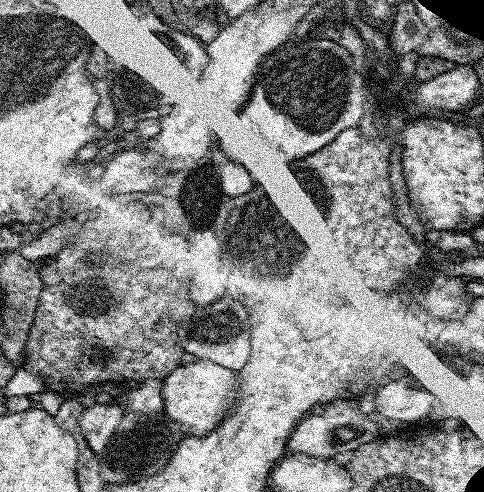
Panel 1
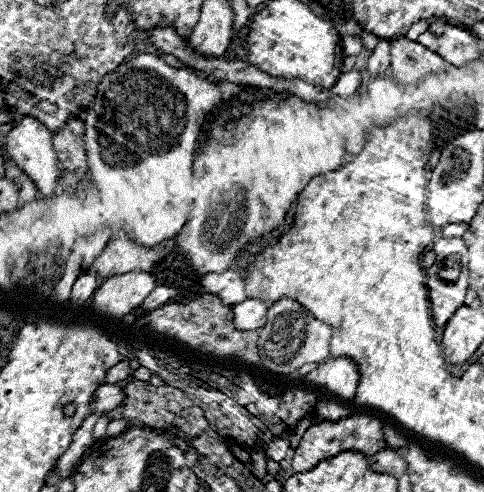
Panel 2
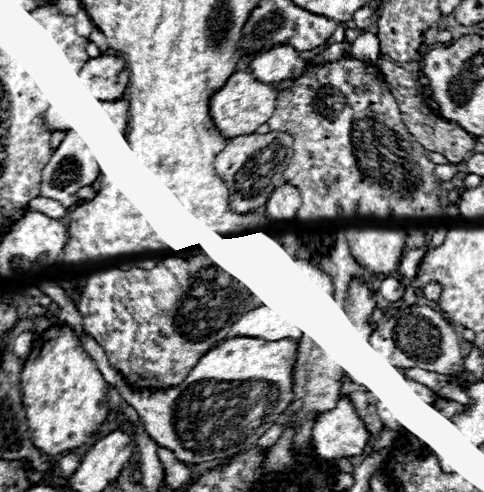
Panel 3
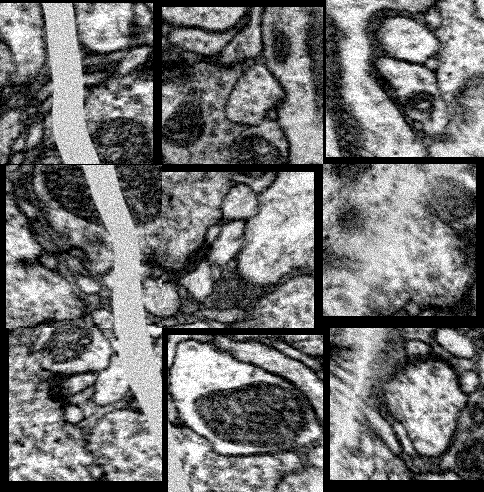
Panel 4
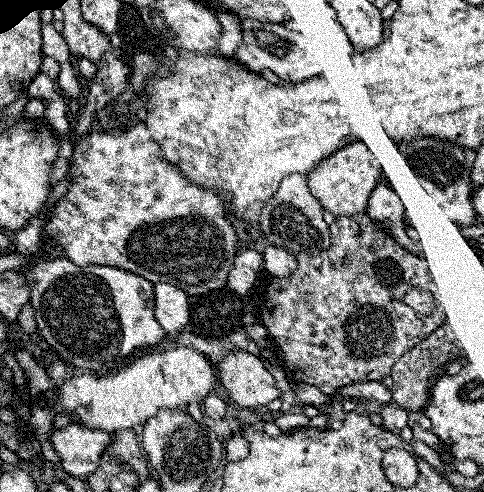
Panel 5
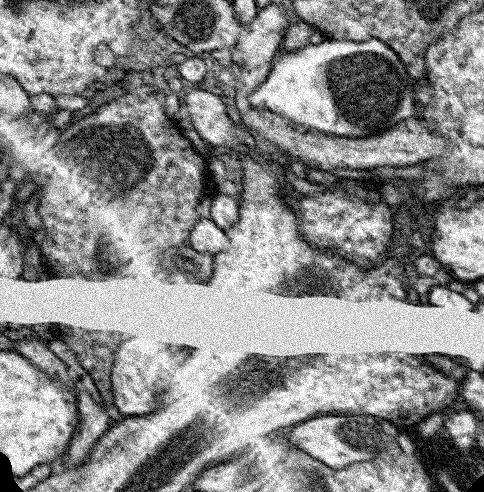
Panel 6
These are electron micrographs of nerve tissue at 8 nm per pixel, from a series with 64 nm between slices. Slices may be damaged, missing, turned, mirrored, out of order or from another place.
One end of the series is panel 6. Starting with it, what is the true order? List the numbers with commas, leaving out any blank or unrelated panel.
6, 4, 2, 3, 5, 1

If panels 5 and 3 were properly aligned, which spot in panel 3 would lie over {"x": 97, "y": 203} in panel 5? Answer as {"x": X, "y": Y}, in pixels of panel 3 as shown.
{"x": 129, "y": 332}

